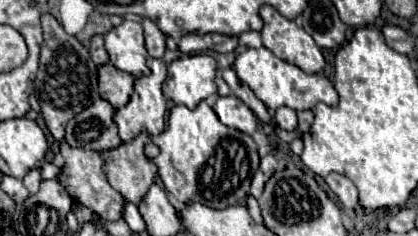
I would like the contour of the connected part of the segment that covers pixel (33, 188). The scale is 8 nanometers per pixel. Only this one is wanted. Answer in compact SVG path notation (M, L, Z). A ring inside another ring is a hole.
M33 168L25 178L23 178L25 188L29 190L29 194L37 194L39 192L39 184L41 184L41 174L37 168Z

